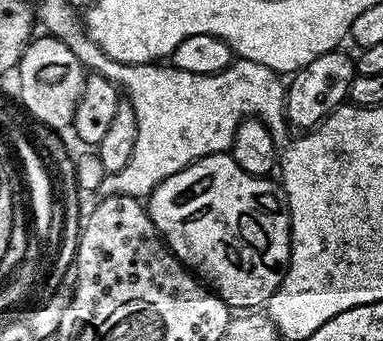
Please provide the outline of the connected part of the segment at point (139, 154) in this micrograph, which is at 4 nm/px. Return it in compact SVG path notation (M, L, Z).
M234 60L222 72L199 74L198 72L182 72L169 68L164 64L142 62L129 65L120 74L118 86L126 93L126 101L136 109L138 122L138 140L136 150L130 152L130 161L126 168L117 174L105 174L104 183L99 188L101 195L121 194L141 200L147 199L152 189L166 176L174 176L182 168L186 168L199 158L205 158L209 152L228 152L232 148L232 133L241 118L262 118L267 126L271 126L276 136L286 130L286 90L280 86L281 75L272 71L266 64Z

